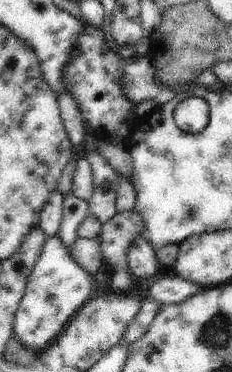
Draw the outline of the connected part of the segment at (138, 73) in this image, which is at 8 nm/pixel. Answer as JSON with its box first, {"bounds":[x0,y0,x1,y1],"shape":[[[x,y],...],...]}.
{"bounds":[121,55,161,105],"shape":[[[151,55],[135,58],[135,62],[130,61],[124,66],[123,72],[121,86],[134,105],[157,98],[161,85],[157,77],[158,68]]]}

